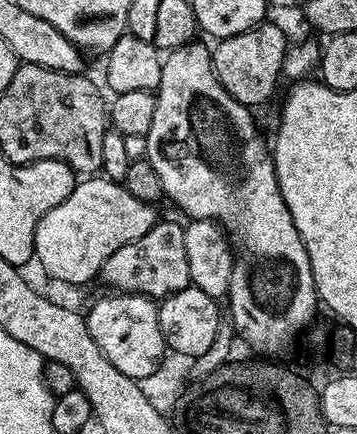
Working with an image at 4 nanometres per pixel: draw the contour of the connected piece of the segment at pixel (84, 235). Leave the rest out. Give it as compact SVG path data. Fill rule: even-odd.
M100 174L81 179L70 198L58 202L38 222L34 234L35 263L44 267L46 275L64 284L88 284L101 275L106 258L114 250L122 250L122 246L142 238L155 226L158 215L154 209L151 203L139 201L130 194L123 183Z

